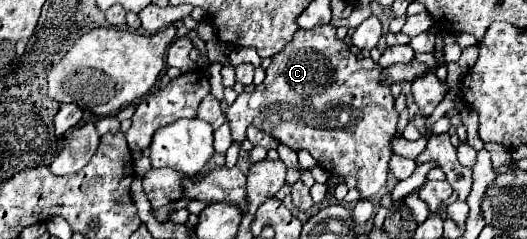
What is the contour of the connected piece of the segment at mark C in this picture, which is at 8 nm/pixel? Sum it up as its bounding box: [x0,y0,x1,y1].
[225,24,399,198]

